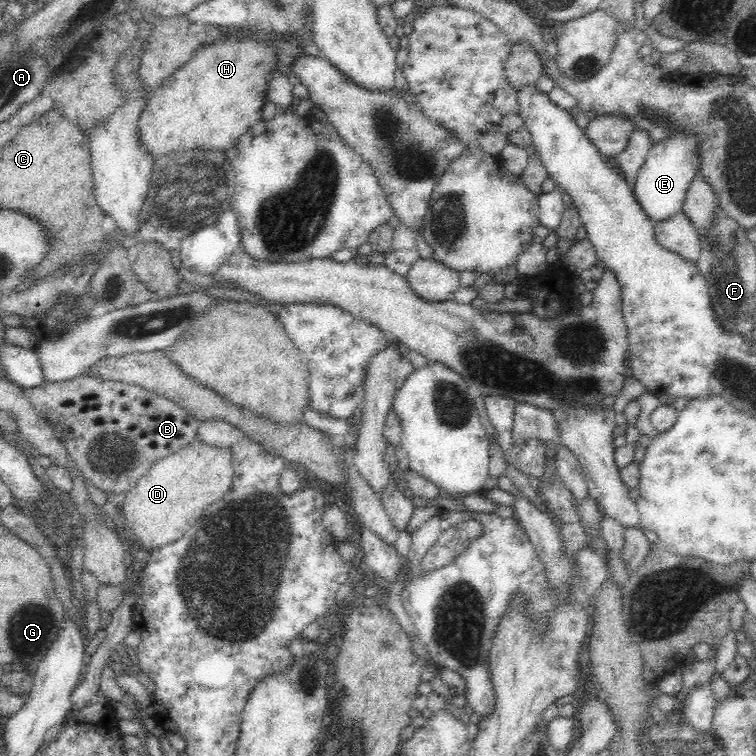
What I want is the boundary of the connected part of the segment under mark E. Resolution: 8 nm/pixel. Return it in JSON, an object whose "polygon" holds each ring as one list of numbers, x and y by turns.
{"polygon":[[674,132,668,134,664,140,660,140,658,144,652,144,633,188,636,200,652,222,666,220,683,210,682,202,686,198,686,190,703,162,698,147,695,134,691,132]]}

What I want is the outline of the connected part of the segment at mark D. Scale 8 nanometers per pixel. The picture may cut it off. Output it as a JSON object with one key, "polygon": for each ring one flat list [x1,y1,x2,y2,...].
{"polygon":[[194,438,188,446,158,460,125,493,123,511,130,532,146,552,176,542,202,517,204,509,221,499,232,486,231,452]]}

